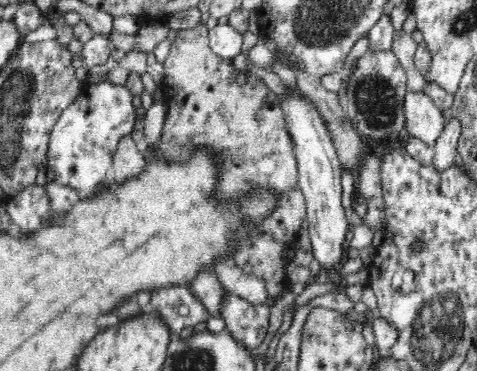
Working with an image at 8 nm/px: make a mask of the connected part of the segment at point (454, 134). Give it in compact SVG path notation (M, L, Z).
M452 117L445 123L443 130L434 144L432 168L435 168L435 171L447 170L455 162L457 142L461 136L459 119Z

